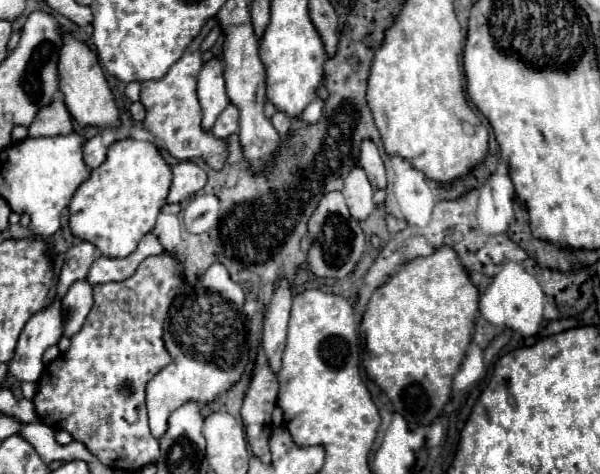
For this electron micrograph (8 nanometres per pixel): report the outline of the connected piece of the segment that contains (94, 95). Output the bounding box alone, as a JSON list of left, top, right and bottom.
[59,30,119,126]

